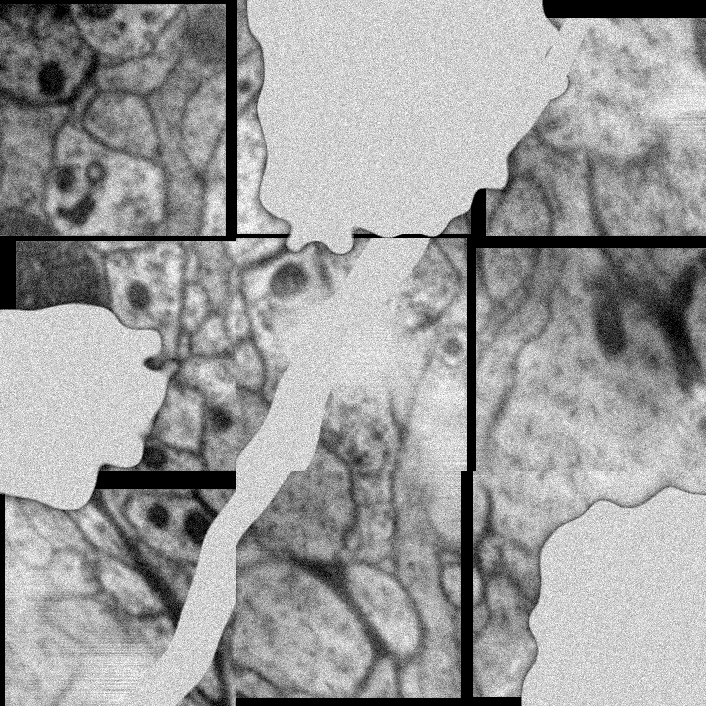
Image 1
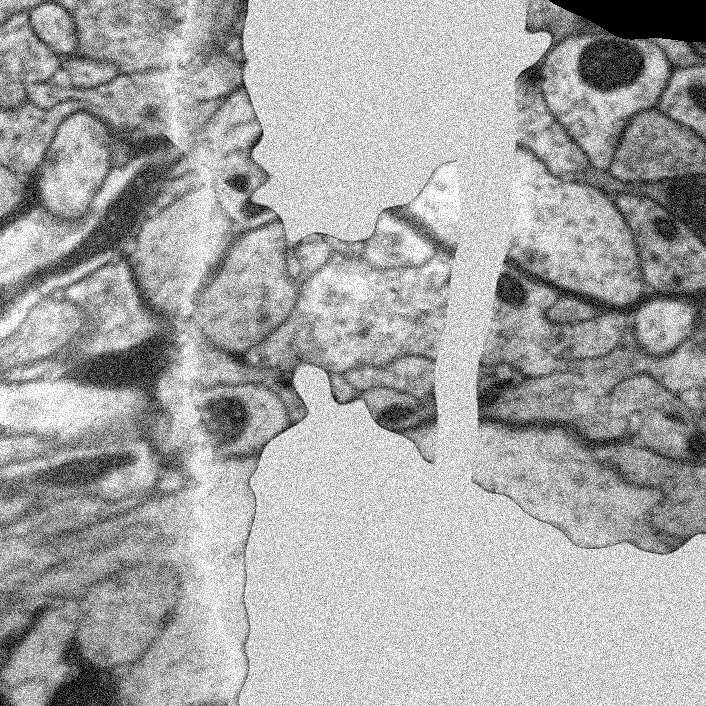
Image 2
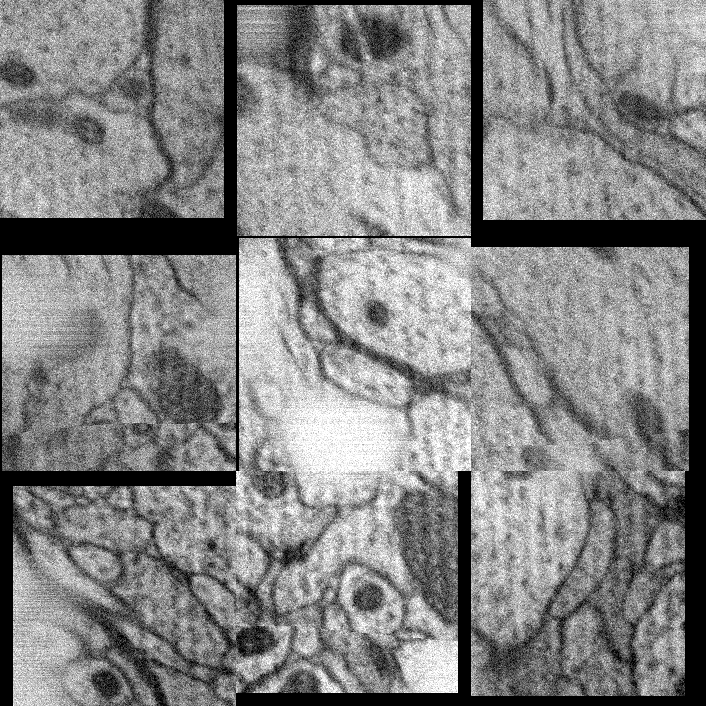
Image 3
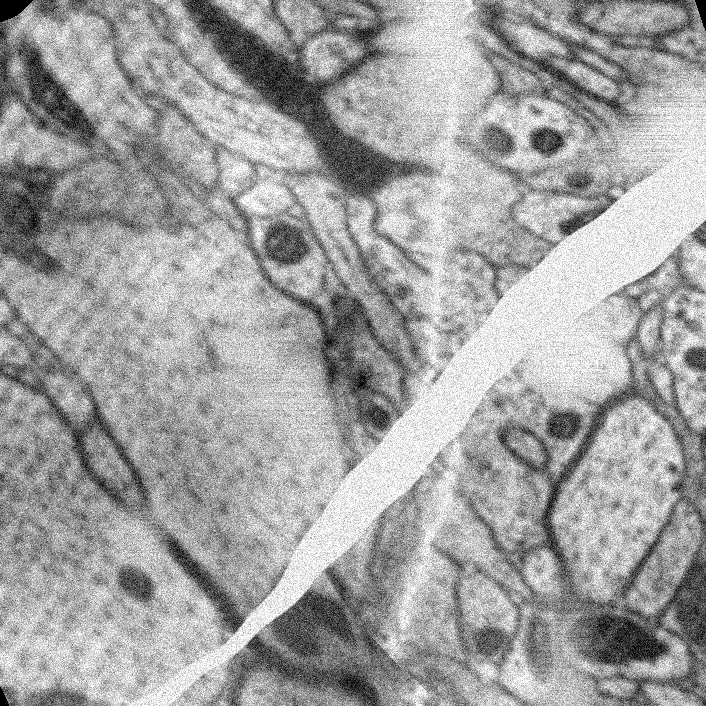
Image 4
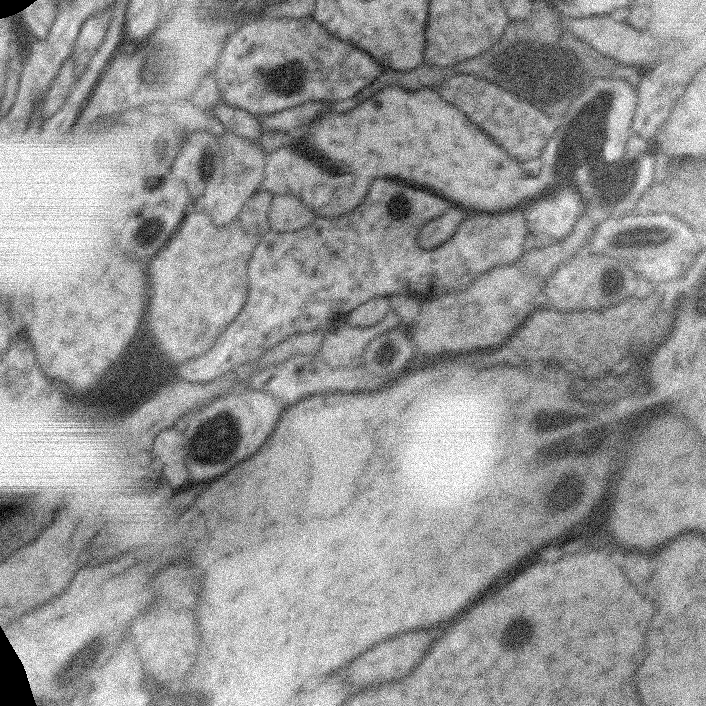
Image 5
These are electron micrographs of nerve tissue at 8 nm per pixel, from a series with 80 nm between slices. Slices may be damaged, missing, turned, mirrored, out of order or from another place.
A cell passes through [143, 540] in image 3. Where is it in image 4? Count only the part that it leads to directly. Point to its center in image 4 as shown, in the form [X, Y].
[648, 17]

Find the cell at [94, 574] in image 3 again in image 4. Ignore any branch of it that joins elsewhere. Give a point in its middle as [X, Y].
[595, 82]

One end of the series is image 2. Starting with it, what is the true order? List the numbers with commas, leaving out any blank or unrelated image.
2, 5, 4, 1, 3

